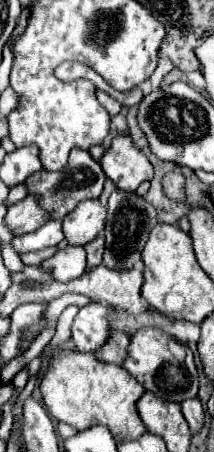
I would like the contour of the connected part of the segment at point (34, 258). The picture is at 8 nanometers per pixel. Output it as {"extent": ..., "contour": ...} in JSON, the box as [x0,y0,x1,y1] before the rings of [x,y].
{"extent":[20,246,58,264],"contour":[[[56,246],[44,248],[44,250],[38,250],[38,252],[20,254],[20,258],[22,258],[22,262],[24,262],[24,264],[40,264],[40,262],[44,262],[46,258],[50,258],[50,256],[52,256],[56,250],[58,250]]]}

